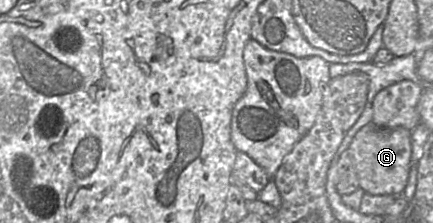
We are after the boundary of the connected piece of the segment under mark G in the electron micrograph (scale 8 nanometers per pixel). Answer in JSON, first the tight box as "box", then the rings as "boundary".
{"box":[348,123,411,195],"boundary":[[[368,123],[352,140],[348,150],[352,154],[360,187],[372,195],[402,194],[411,168],[411,131],[404,127],[382,128]]]}

